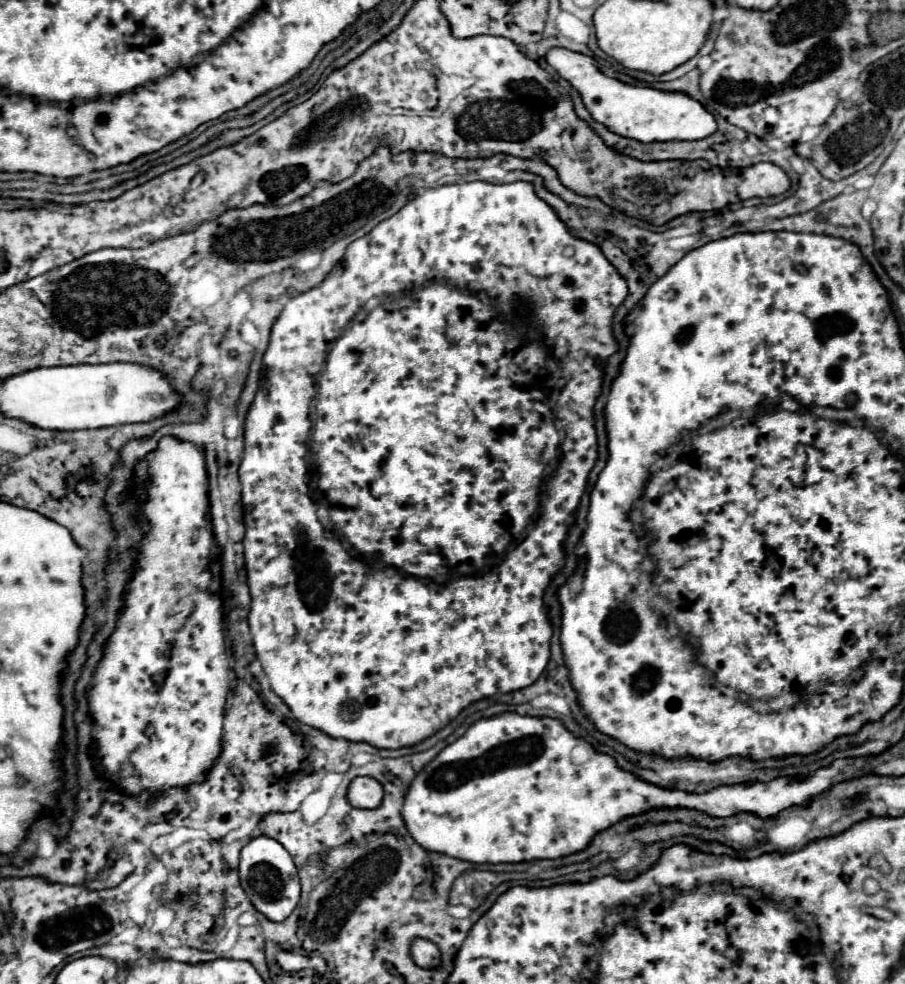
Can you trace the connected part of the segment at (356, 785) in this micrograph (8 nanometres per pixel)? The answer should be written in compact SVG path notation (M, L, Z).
M355 778L349 784L347 800L353 808L377 808L383 800L383 786L375 778Z

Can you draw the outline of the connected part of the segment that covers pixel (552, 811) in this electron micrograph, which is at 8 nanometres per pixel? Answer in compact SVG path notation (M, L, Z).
M501 712L491 718L481 718L467 728L453 744L445 746L411 782L405 798L401 816L413 840L429 852L441 852L459 860L475 864L499 864L499 862L525 862L537 858L559 858L579 852L589 846L593 836L625 816L643 814L651 808L663 806L687 806L697 808L711 817L729 817L739 812L753 812L761 818L777 816L783 808L793 804L805 804L815 794L827 790L843 778L851 778L859 772L847 772L847 768L861 770L867 766L867 758L841 758L833 760L825 768L817 768L809 778L791 780L779 776L769 782L745 782L717 786L705 794L693 794L677 788L661 788L643 782L639 776L625 772L617 766L617 760L609 754L593 752L581 764L571 760L571 748L575 742L583 742L579 736L569 732L557 718L521 716L517 712Z

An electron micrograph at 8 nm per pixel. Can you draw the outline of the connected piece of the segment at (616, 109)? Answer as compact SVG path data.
M551 48L547 52L547 64L557 70L557 74L579 90L585 108L593 118L605 124L615 134L633 138L639 142L667 142L667 140L701 140L717 130L715 118L703 108L701 102L687 94L663 92L649 86L629 86L615 78L605 76L593 56L585 56L567 48Z

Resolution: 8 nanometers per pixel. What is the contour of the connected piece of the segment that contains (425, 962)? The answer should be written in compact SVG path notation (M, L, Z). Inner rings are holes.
M415 938L411 942L411 958L421 968L437 968L439 966L439 948L425 938Z

